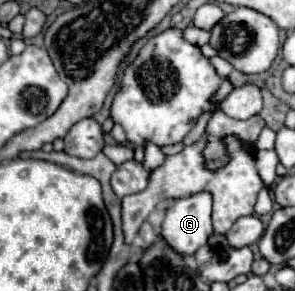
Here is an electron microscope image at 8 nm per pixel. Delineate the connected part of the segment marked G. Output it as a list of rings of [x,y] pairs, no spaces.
[[[207,192],[175,200],[161,226],[161,236],[183,256],[195,254],[211,234],[211,196]]]

